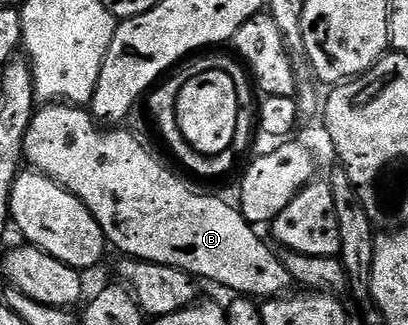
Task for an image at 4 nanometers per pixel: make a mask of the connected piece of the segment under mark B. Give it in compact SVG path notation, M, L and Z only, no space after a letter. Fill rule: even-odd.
M45 105L29 123L23 159L32 170L47 176L83 201L95 221L99 221L106 240L134 260L160 263L163 267L178 267L198 280L210 279L229 291L237 291L233 293L238 296L256 297L261 301L284 296L294 286L293 278L285 268L284 258L276 255L257 236L258 228L250 225L234 204L232 207L213 195L196 195L179 176L172 175L131 132L121 130L125 129L106 129L98 124L88 110L77 105Z

